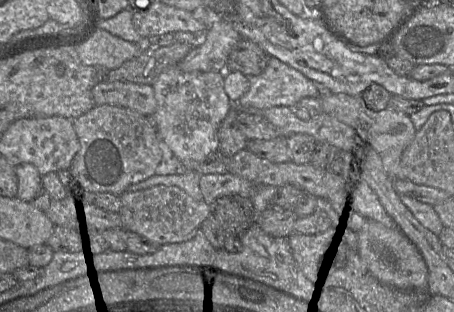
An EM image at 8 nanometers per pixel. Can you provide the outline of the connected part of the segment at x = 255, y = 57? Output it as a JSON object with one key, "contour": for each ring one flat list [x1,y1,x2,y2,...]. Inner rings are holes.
{"contour":[[241,38,232,48,225,71,238,71,247,77,261,74,269,55,256,43]]}

